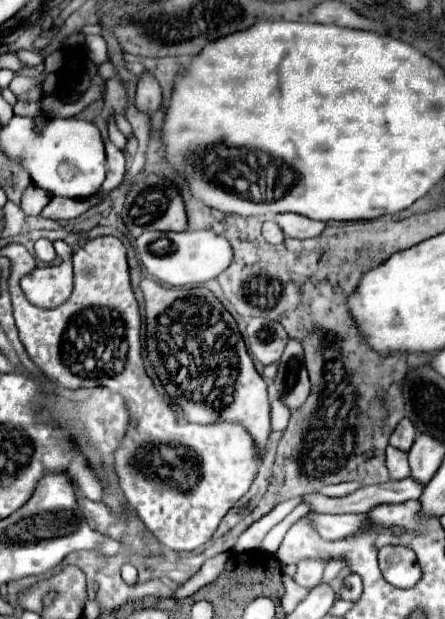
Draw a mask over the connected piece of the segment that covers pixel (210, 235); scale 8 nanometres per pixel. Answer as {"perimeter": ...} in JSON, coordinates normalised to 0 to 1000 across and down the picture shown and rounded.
{"perimeter":[[[476,370],[463,373],[409,373],[409,376],[360,376],[337,373],[306,386],[306,405],[324,431],[355,447],[364,457],[387,464],[413,460],[445,460],[490,447],[499,438],[512,435],[521,425],[521,399],[517,393],[481,376]]]}

